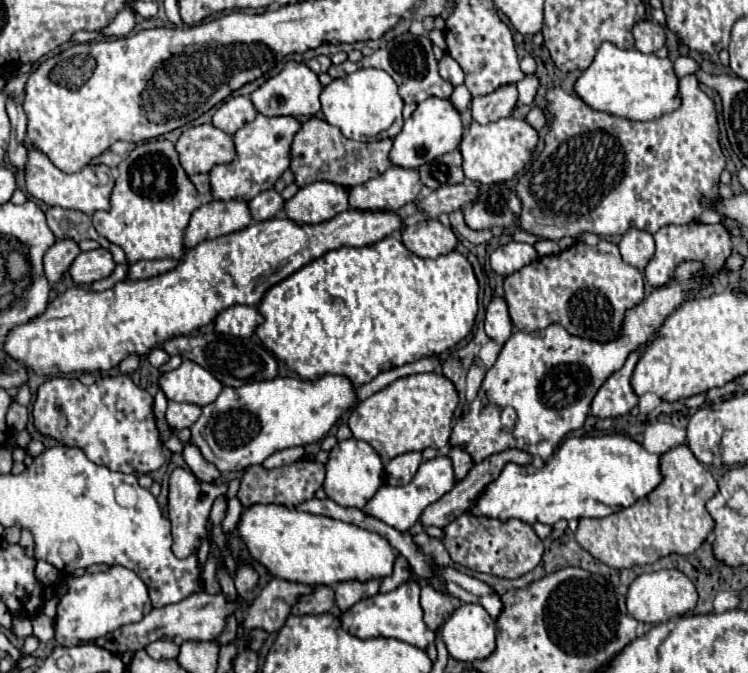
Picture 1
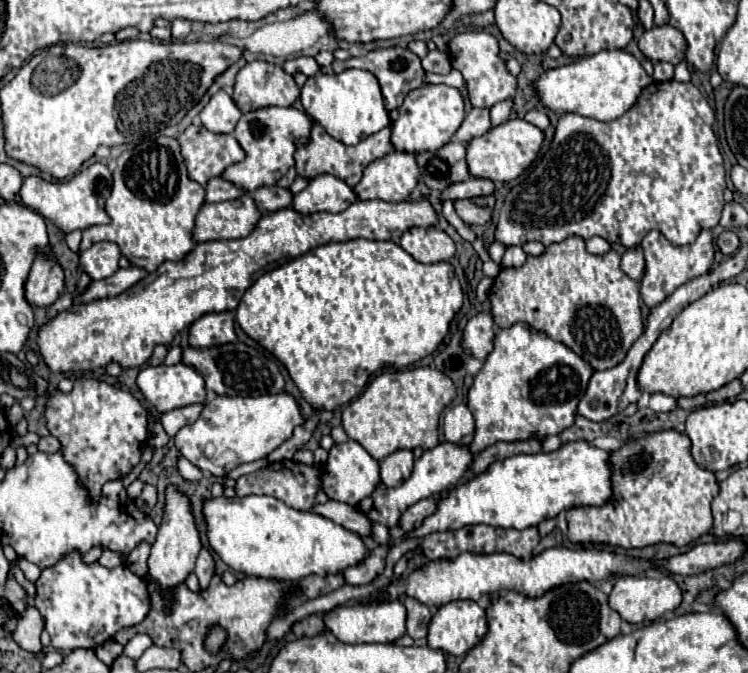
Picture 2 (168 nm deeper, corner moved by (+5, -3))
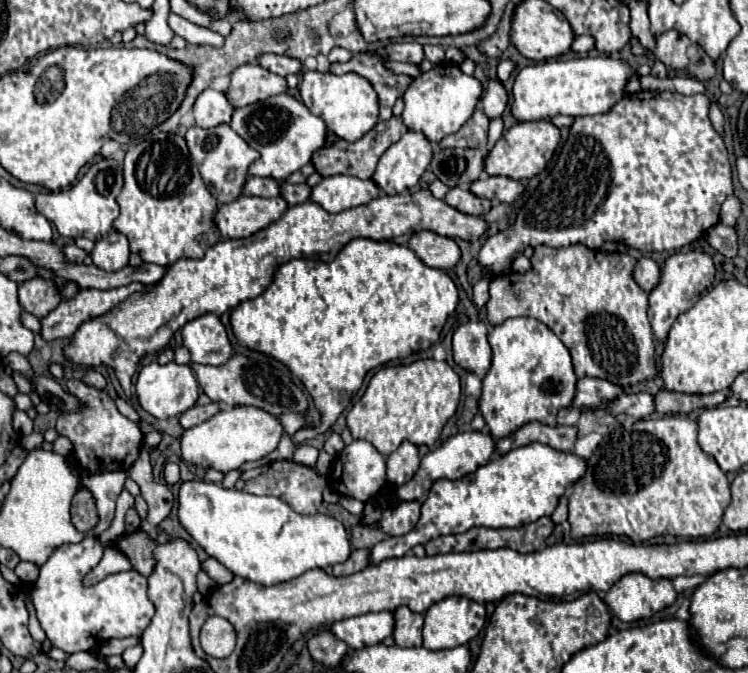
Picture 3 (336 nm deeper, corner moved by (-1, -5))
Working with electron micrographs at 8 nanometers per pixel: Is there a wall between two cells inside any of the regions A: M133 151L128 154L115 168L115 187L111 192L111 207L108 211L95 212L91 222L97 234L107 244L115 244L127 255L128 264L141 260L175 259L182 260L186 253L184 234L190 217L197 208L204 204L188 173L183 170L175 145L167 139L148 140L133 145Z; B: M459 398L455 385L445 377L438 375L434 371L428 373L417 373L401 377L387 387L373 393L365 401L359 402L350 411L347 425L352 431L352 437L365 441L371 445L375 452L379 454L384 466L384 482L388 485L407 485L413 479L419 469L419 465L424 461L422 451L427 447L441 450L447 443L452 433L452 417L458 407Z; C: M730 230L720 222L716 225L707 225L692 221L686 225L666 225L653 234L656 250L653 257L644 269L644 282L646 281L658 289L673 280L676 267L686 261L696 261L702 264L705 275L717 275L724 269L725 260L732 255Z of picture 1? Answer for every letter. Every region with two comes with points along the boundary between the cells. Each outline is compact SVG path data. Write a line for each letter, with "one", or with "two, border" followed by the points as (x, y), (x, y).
A: one
B: two, border (421, 452), (408, 450), (397, 454), (385, 463)
C: one

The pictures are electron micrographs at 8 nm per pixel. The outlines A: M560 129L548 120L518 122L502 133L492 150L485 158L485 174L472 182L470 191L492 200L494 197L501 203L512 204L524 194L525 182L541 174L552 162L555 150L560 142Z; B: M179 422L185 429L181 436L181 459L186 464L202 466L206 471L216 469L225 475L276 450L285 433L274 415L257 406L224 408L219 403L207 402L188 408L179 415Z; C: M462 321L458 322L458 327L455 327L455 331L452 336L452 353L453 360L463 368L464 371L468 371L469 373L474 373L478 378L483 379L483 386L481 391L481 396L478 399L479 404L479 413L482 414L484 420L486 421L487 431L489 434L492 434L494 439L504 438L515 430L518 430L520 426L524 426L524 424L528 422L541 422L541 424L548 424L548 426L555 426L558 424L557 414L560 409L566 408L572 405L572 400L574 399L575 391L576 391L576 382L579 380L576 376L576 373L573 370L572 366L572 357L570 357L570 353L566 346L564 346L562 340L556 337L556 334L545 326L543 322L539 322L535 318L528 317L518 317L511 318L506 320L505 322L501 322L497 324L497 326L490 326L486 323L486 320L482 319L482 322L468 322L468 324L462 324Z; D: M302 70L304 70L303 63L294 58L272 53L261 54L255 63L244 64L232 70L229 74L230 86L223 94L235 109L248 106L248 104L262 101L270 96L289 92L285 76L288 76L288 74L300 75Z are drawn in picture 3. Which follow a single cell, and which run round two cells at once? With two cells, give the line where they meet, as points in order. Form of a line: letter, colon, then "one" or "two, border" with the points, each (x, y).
A: two, border (485, 174), (505, 175), (524, 182)
B: two, border (223, 407), (205, 421), (185, 429)
C: two, border (490, 326), (486, 339), (491, 349), (491, 362), (483, 379)
D: two, border (256, 61), (264, 68), (284, 77)

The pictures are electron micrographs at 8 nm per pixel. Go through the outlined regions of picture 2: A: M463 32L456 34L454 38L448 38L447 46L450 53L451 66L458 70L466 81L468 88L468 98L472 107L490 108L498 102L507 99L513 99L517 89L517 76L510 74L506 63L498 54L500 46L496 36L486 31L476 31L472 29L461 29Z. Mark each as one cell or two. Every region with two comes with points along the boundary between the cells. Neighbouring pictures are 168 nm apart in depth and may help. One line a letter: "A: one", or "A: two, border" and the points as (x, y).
A: one

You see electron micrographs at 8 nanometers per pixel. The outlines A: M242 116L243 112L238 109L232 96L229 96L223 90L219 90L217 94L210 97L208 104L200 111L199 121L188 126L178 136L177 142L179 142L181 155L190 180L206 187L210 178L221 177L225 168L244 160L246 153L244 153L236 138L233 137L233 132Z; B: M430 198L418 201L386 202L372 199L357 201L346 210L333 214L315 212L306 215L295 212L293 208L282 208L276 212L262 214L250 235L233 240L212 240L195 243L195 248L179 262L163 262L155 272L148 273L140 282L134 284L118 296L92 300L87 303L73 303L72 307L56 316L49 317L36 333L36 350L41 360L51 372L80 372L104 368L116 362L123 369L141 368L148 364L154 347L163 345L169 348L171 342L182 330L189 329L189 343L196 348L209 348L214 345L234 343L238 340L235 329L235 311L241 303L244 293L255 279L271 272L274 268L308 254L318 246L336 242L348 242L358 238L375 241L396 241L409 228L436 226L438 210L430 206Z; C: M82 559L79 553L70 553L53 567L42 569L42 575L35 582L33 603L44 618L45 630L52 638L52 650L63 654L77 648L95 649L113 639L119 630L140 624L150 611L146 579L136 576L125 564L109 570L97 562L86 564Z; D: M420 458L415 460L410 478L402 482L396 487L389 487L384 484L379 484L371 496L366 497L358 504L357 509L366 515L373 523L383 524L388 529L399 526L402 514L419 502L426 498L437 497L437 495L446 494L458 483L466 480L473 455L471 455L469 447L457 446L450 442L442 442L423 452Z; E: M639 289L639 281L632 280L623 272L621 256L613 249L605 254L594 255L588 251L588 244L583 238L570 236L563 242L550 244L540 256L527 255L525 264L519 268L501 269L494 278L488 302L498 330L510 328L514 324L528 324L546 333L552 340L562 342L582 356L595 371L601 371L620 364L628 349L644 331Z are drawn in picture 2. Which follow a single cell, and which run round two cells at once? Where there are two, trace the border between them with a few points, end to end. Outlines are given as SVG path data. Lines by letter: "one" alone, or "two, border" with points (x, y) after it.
A: two, border (199, 120), (211, 131), (232, 135)
B: two, border (233, 312), (231, 310), (224, 310), (205, 313), (189, 329)
C: one
D: one
E: one

